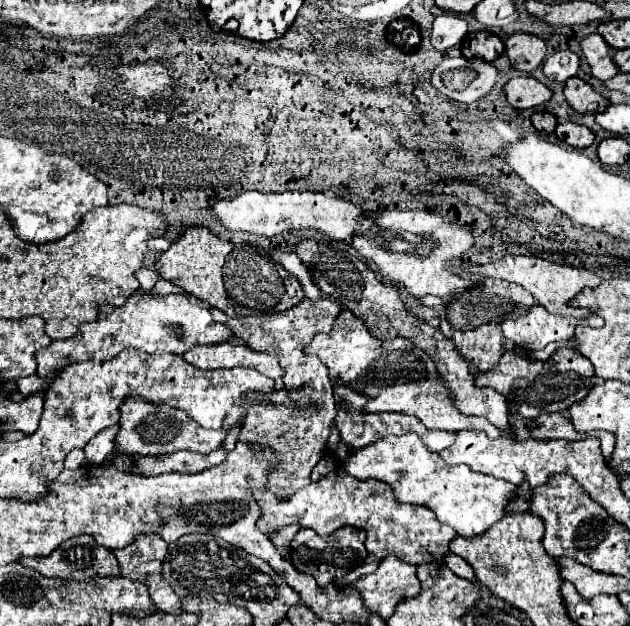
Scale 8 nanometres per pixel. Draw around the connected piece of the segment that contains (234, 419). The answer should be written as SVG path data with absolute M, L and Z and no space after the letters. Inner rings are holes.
M128 396L126 398L126 412L120 412L120 432L116 436L116 446L122 452L138 452L138 454L166 454L176 450L192 450L200 454L210 454L212 450L220 448L228 430L242 420L242 406L236 404L230 414L226 416L220 430L206 430L198 426L184 410L178 410L168 404L148 402L142 396Z

